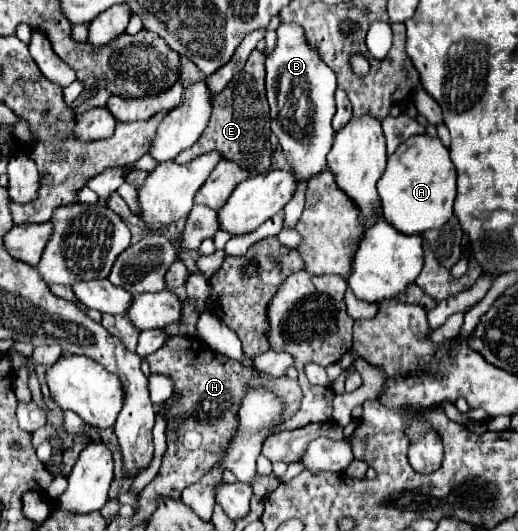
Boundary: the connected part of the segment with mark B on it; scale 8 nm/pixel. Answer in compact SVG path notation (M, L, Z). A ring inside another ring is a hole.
M283 22L277 28L277 46L275 50L269 54L267 62L267 100L271 106L271 130L273 134L279 138L281 150L285 154L285 158L289 160L289 164L293 166L295 178L297 182L301 180L309 180L315 174L323 172L327 168L325 156L331 150L333 144L333 128L331 128L331 120L335 114L335 90L337 90L337 76L335 72L321 60L321 54L317 54L317 50L309 44L303 26L297 26L295 22ZM299 104L305 110L305 104L315 104L315 110L309 110L305 114L299 114Z

